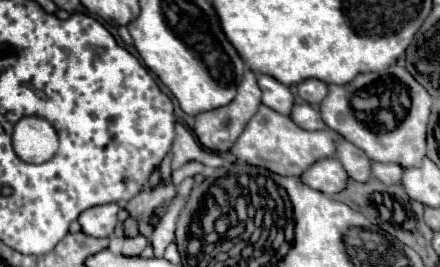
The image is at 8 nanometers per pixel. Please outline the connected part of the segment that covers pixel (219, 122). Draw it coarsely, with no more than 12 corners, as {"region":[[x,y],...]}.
{"region":[[247,70],[229,104],[195,116],[199,142],[227,152],[261,104]]}

